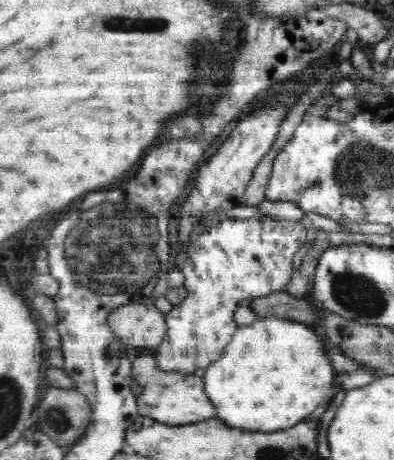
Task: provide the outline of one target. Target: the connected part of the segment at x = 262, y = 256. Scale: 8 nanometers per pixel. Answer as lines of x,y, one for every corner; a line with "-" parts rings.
225,218
217,222
216,227
208,228
199,235
190,245
187,260
180,269
185,277
183,286
187,296
164,314
166,338
155,349
155,360
160,365
160,371
164,369
164,372
178,371
181,375
194,374
198,369
208,368
221,357
238,327
234,320
238,303
242,299
269,296
271,293
286,290
293,275
294,255
306,243
306,231
307,228
300,222
290,220

